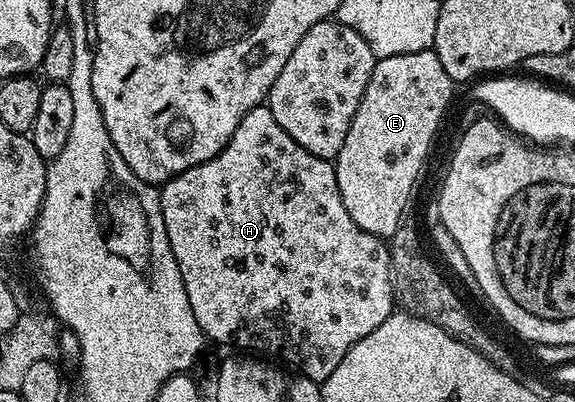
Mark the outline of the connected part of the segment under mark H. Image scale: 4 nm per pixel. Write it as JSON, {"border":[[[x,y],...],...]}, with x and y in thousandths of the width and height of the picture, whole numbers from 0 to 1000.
{"border":[[[464,261],[435,271],[428,291],[407,321],[407,341],[376,383],[370,396],[351,410],[337,410],[277,468],[282,540],[289,550],[289,590],[296,590],[296,619],[303,619],[303,649],[310,649],[310,669],[317,679],[317,709],[323,709],[323,739],[330,739],[330,769],[337,769],[337,791],[355,821],[357,836],[376,853],[391,853],[397,868],[423,868],[431,878],[450,878],[459,888],[482,883],[503,903],[503,915],[560,958],[588,918],[588,898],[602,888],[602,878],[637,828],[650,828],[671,789],[685,779],[685,736],[682,731],[682,672],[675,637],[675,604],[659,585],[645,585],[623,560],[616,560],[616,540],[602,530],[602,510],[595,510],[595,490],[588,480],[583,413],[560,391],[546,391],[546,381],[532,381],[483,301],[470,281]]]}

